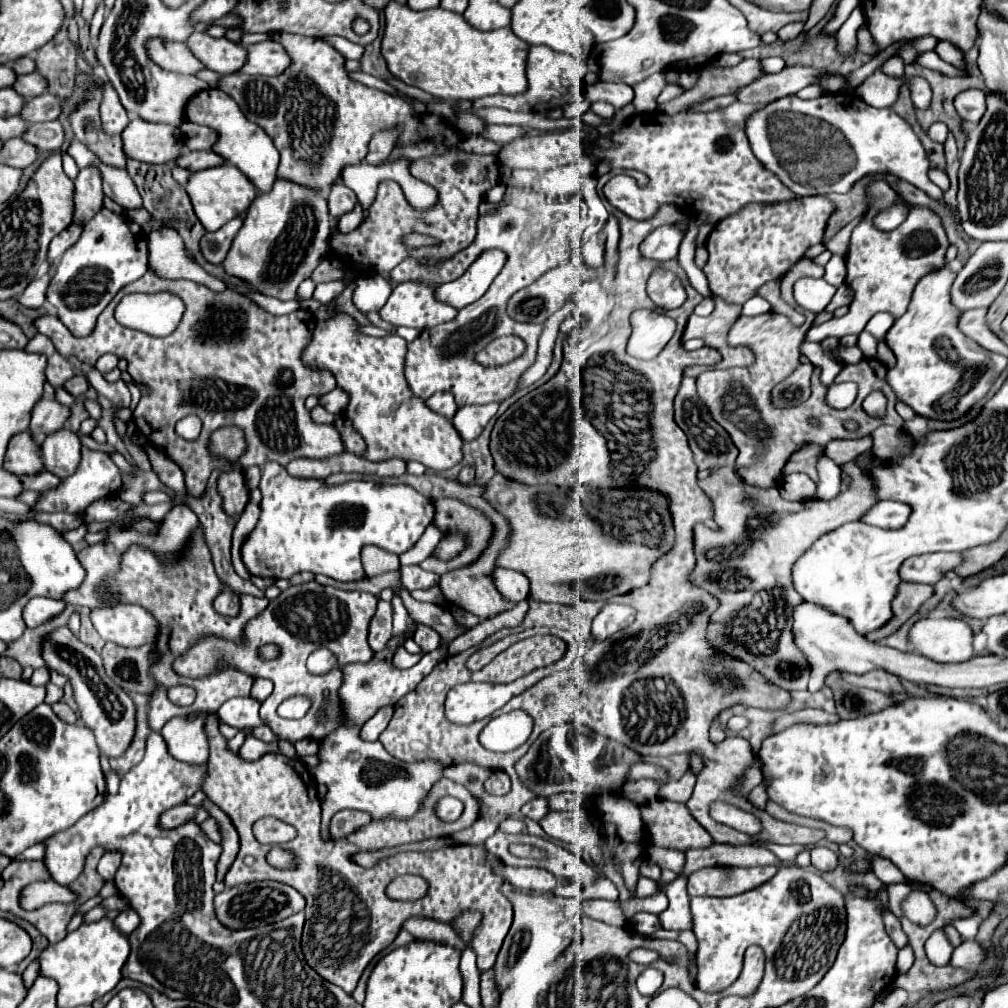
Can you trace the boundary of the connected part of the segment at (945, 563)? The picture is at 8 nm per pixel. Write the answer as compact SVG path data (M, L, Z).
M927 553L909 557L903 563L903 569L899 569L901 577L909 583L929 583L935 585L943 579L947 571L953 571L963 563L961 553Z

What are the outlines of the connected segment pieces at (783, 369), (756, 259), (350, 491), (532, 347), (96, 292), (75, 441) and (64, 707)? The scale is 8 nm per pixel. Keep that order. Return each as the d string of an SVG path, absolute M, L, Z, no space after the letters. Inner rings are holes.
M803 311L807 317L801 327L791 325L791 321L779 313L765 313L757 317L739 317L739 321L731 327L729 331L729 343L731 345L743 345L749 347L755 353L755 363L751 367L731 367L731 369L709 369L701 375L701 391L703 391L703 401L707 403L711 415L719 425L723 425L733 441L737 443L739 457L737 457L737 467L743 473L743 481L753 485L753 487L773 487L777 485L783 467L791 459L795 451L799 451L807 443L815 443L819 447L825 447L833 439L851 439L853 433L843 427L845 419L857 419L857 421L867 421L861 425L859 433L871 435L879 425L883 425L883 419L869 417L861 403L863 399L875 391L881 389L883 381L879 379L875 367L881 367L879 361L861 361L857 364L846 364L841 373L835 377L837 383L841 381L855 381L861 389L857 401L853 407L847 411L837 411L825 403L827 395L827 385L819 381L819 367L814 367L813 377L811 377L811 397L793 409L777 409L771 405L771 389L783 381L791 374L791 371L799 365L799 345L805 341L805 335L809 327L813 325L815 315L811 311ZM811 417L819 417L821 425L813 427L809 423Z
M795 197L779 203L749 203L719 221L709 239L709 261L703 267L711 291L725 303L743 305L767 281L781 279L803 253L821 243L835 203L827 197Z
M269 461L263 465L261 477L261 519L243 545L243 563L251 575L289 579L295 573L323 573L337 581L359 581L365 577L361 567L361 547L377 545L389 553L401 555L409 551L425 527L431 523L431 501L409 485L383 485L373 481L351 481L335 487L325 487L315 479L291 477L285 467Z
M507 185L505 197L491 213L481 215L477 221L477 237L475 241L465 247L463 251L455 253L453 257L431 263L431 261L417 261L405 259L401 261L389 275L393 281L427 281L433 285L441 285L445 281L453 281L463 275L469 265L487 249L501 249L507 255L507 261L501 273L495 277L489 291L483 299L459 309L457 317L445 325L425 329L421 335L407 345L407 363L405 363L405 377L415 395L421 399L429 399L437 391L449 391L455 395L459 407L471 403L501 403L509 399L519 385L521 375L535 363L537 355L537 341L543 331L539 323L519 323L507 315L507 301L519 289L529 287L535 283L543 273L557 267L563 261L575 261L575 265L583 267L579 255L573 253L569 245L569 231L579 221L577 211L577 197L563 199L563 205L555 201L545 203L545 195L537 193L535 189L513 187ZM501 335L517 335L525 341L525 353L515 361L501 365L501 367L481 367L475 363L475 353L485 349L493 339Z
M103 207L87 225L83 225L79 241L61 257L57 273L47 289L47 301L57 307L59 319L75 337L87 337L95 329L101 311L111 303L119 289L143 277L147 269L147 235L143 229L127 217L115 215Z
M61 429L59 433L51 433L41 445L45 469L65 479L73 475L81 463L81 439L71 429Z
M57 701L57 703L53 703L51 705L53 707L53 711L57 713L57 717L61 717L63 721L67 721L67 723L75 723L77 721L77 715L75 715L75 711L67 705L67 703L63 703L63 701Z

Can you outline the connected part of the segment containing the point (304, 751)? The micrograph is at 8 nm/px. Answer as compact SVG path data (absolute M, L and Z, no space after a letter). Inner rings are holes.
M302 739L294 743L298 756L316 755L319 750L319 742L313 739Z

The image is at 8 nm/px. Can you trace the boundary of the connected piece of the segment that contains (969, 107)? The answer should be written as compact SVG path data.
M967 89L955 97L955 109L961 119L977 123L985 113L985 91Z

